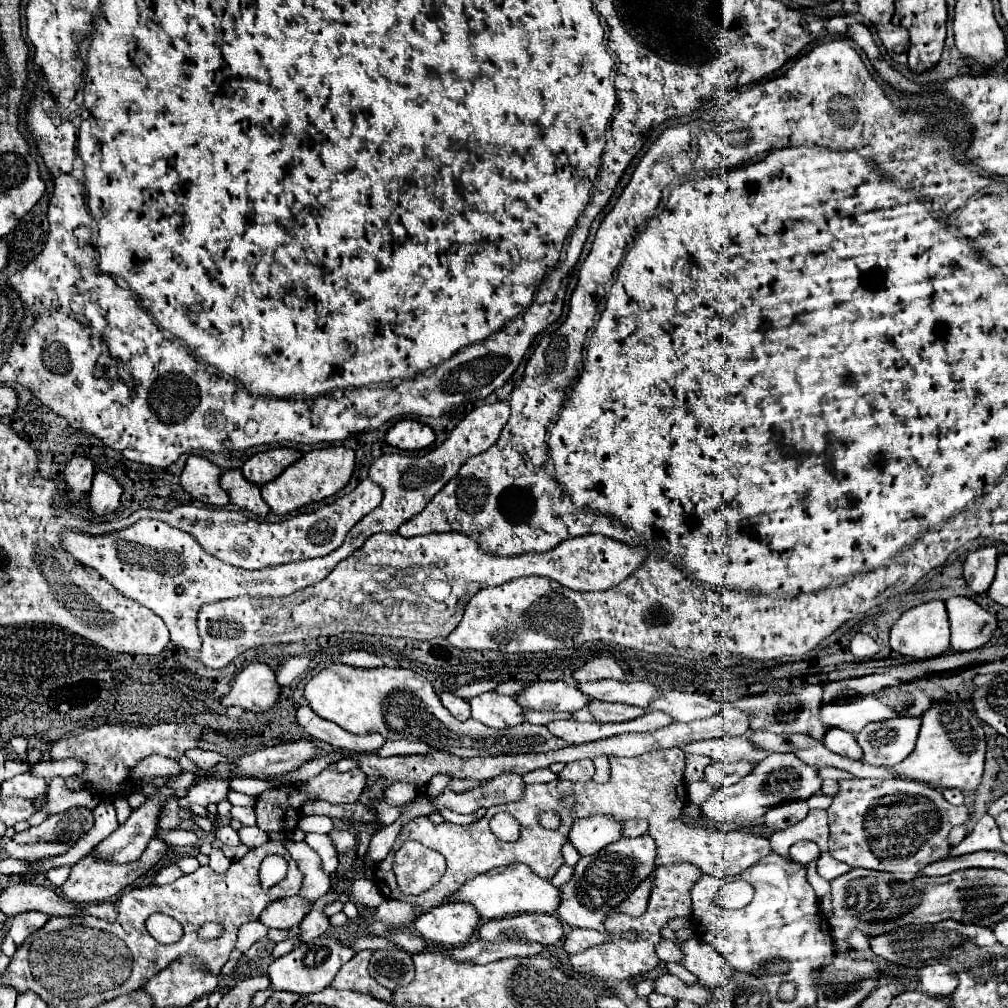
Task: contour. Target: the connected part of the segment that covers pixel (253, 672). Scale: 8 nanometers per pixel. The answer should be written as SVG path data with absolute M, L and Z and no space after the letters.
M249 663L249 665L245 665L245 667L239 671L239 675L235 677L235 681L233 681L233 685L231 685L231 691L229 691L225 697L221 697L221 705L223 705L223 707L239 705L239 707L243 707L243 709L247 709L247 711L263 713L263 711L267 711L267 709L277 701L279 691L281 691L281 687L279 687L279 683L275 681L275 673L273 673L265 663Z

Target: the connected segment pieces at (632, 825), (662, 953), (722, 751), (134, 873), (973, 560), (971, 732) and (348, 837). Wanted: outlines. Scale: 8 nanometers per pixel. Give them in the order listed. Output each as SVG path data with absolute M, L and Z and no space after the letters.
M627 821L627 823L623 825L623 829L621 829L621 835L623 835L625 839L629 839L629 837L639 837L639 835L643 835L643 833L647 833L647 823L645 823L645 821Z
M671 939L659 941L659 945L655 947L655 951L657 951L659 959L665 961L665 963L679 963L679 959L683 957L683 955L681 955L681 949L679 949Z
M723 737L723 739L707 739L689 743L683 747L685 753L707 755L719 763L735 763L735 761L753 761L759 763L767 753L753 747L745 737Z
M153 837L153 839L149 841L147 849L143 851L143 855L141 855L137 861L133 861L133 863L111 863L111 861L93 857L93 855L89 853L89 855L83 857L77 865L73 865L69 879L67 879L67 881L63 883L63 887L61 887L63 897L65 897L67 901L71 901L71 903L81 903L81 905L83 905L83 903L109 901L111 897L119 895L125 887L133 885L133 881L135 881L137 877L141 877L143 873L147 873L147 871L163 857L165 851L167 851L167 845L165 845L161 839Z
M993 545L979 547L977 551L967 555L965 565L963 565L963 577L975 593L983 593L989 589L993 575L995 575L997 557L999 557L999 551Z
M935 703L925 715L919 731L915 751L899 765L891 767L891 773L901 779L921 781L939 789L977 789L983 775L985 761L985 733L981 721L965 707L957 703Z
M333 829L329 833L329 837L331 837L337 853L347 853L347 851L355 849L355 845L357 845L357 835L355 835L355 831L349 831L349 829L339 829L339 831Z

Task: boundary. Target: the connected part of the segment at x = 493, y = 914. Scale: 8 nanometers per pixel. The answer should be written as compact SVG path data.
M505 865L481 873L469 881L465 881L455 893L451 893L445 903L469 903L475 907L481 919L499 919L515 913L555 913L559 905L559 889L549 881L537 877L527 865Z

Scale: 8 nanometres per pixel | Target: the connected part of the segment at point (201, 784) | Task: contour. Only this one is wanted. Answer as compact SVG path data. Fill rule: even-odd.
M197 781L185 797L178 799L179 807L191 807L191 805L203 805L209 807L211 803L221 803L227 799L229 793L229 781Z

